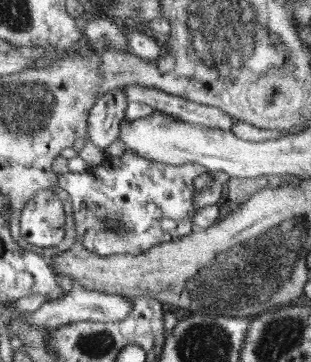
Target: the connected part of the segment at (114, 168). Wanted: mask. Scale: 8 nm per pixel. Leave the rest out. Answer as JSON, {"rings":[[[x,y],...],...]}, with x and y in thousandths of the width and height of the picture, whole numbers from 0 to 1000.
{"rings":[[[402,412],[386,434],[344,434],[302,467],[283,464],[260,478],[219,472],[183,486],[180,514],[206,525],[228,555],[241,660],[286,699],[344,710],[354,704],[447,704],[518,671],[547,669],[608,649],[621,635],[617,569],[624,497],[666,475],[633,450],[588,450],[582,459],[482,445]]]}

